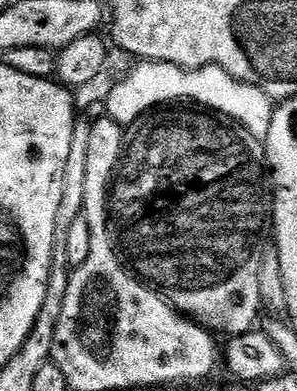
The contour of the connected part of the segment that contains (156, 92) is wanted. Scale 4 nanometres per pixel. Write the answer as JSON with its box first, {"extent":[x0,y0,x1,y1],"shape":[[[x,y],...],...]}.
{"extent":[106,61,275,141],"shape":[[[161,61],[142,62],[140,67],[142,70],[137,75],[119,82],[107,97],[106,114],[122,127],[129,127],[139,117],[144,118],[161,106],[191,102],[226,114],[247,127],[251,134],[262,141],[270,133],[275,108],[274,101],[270,99],[272,96],[266,90],[250,85],[249,82],[235,80],[227,70],[217,65],[188,70]]]}

